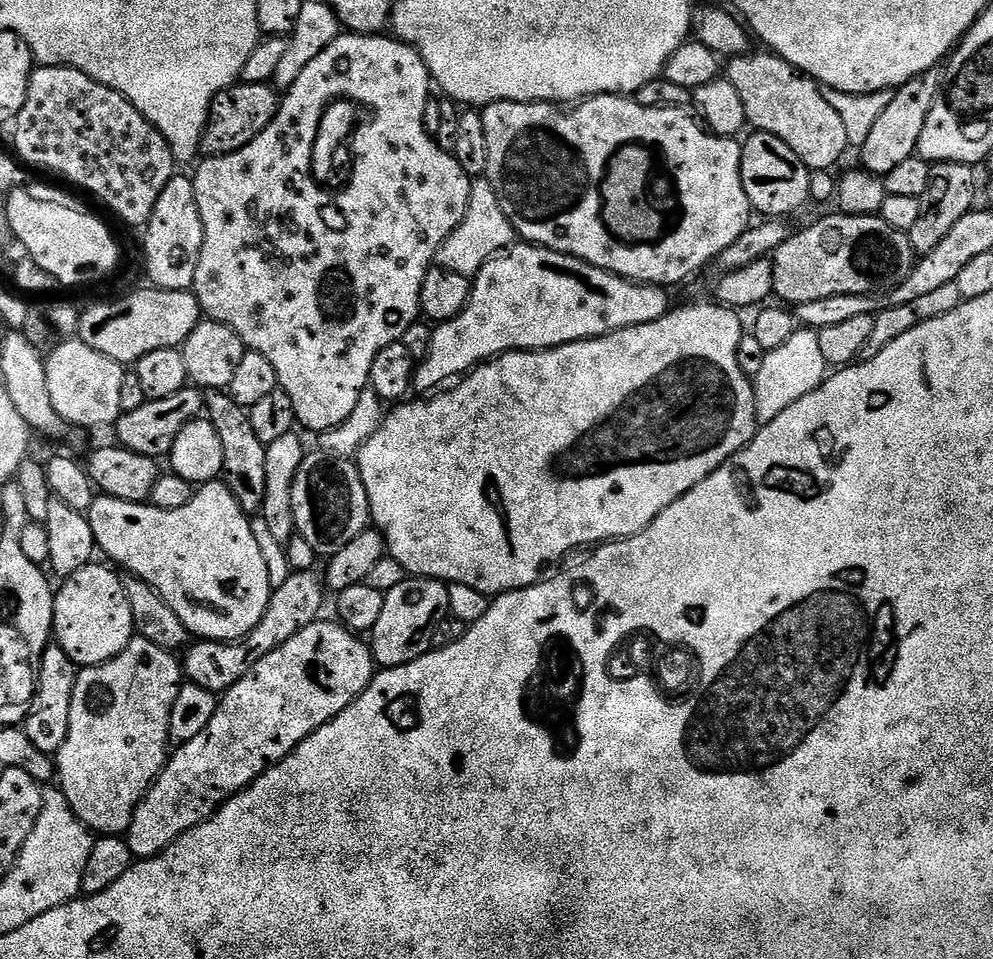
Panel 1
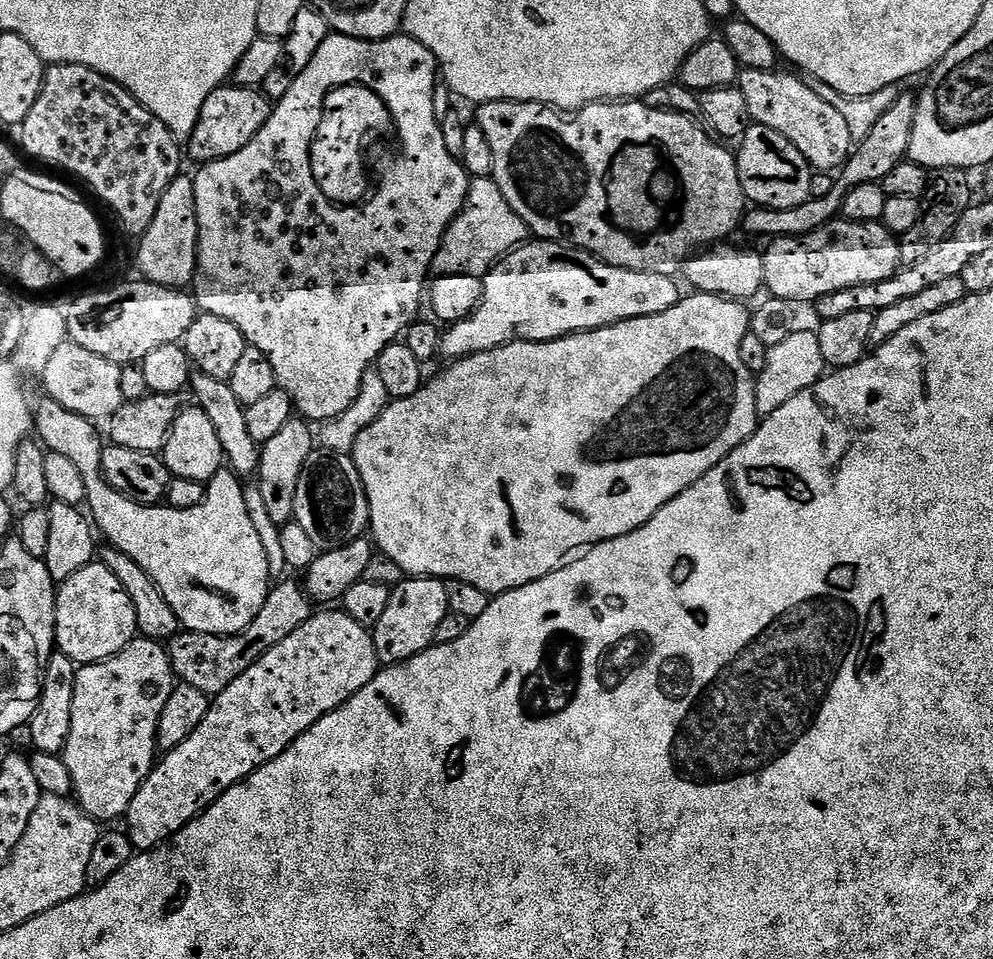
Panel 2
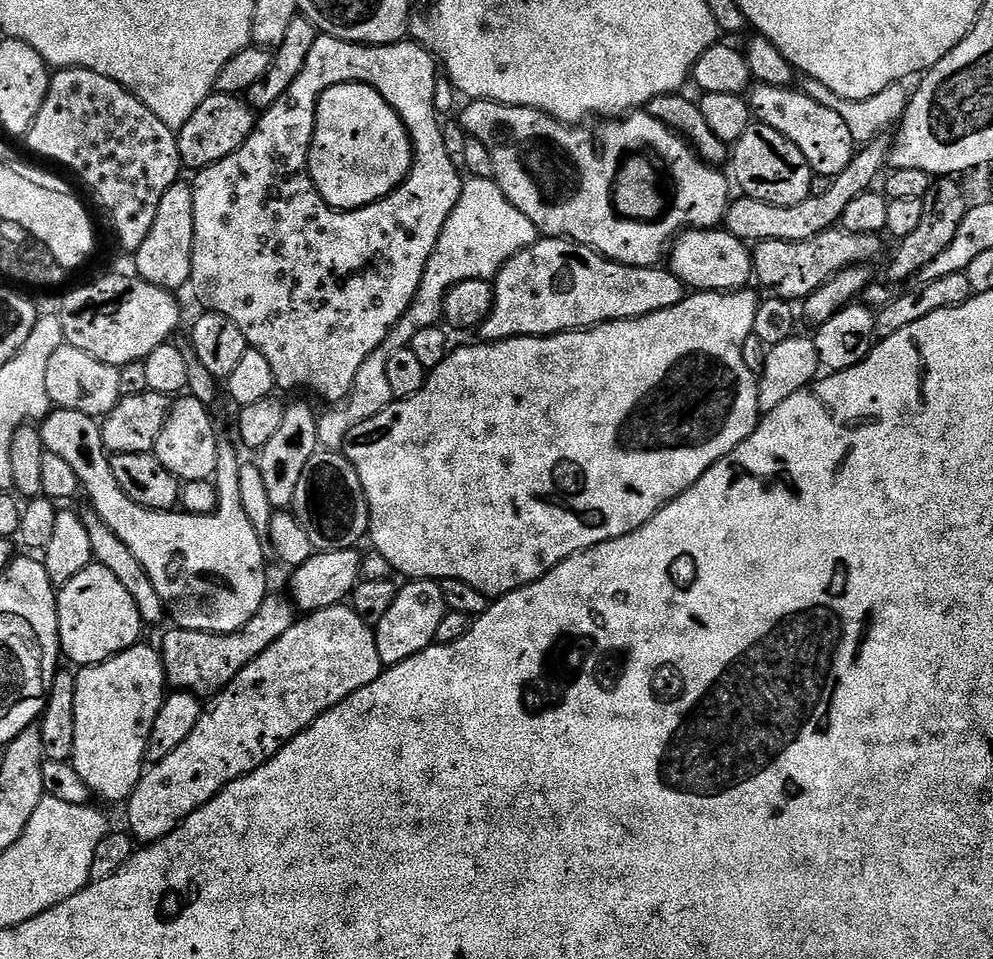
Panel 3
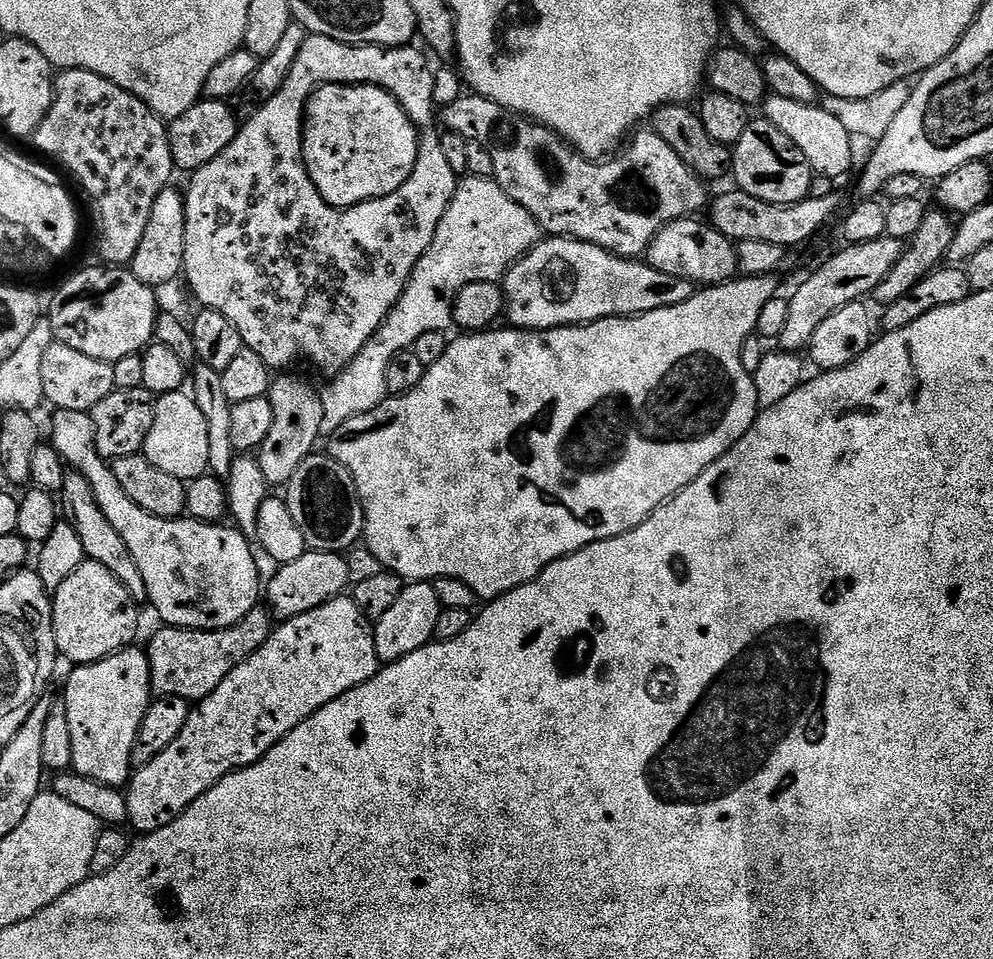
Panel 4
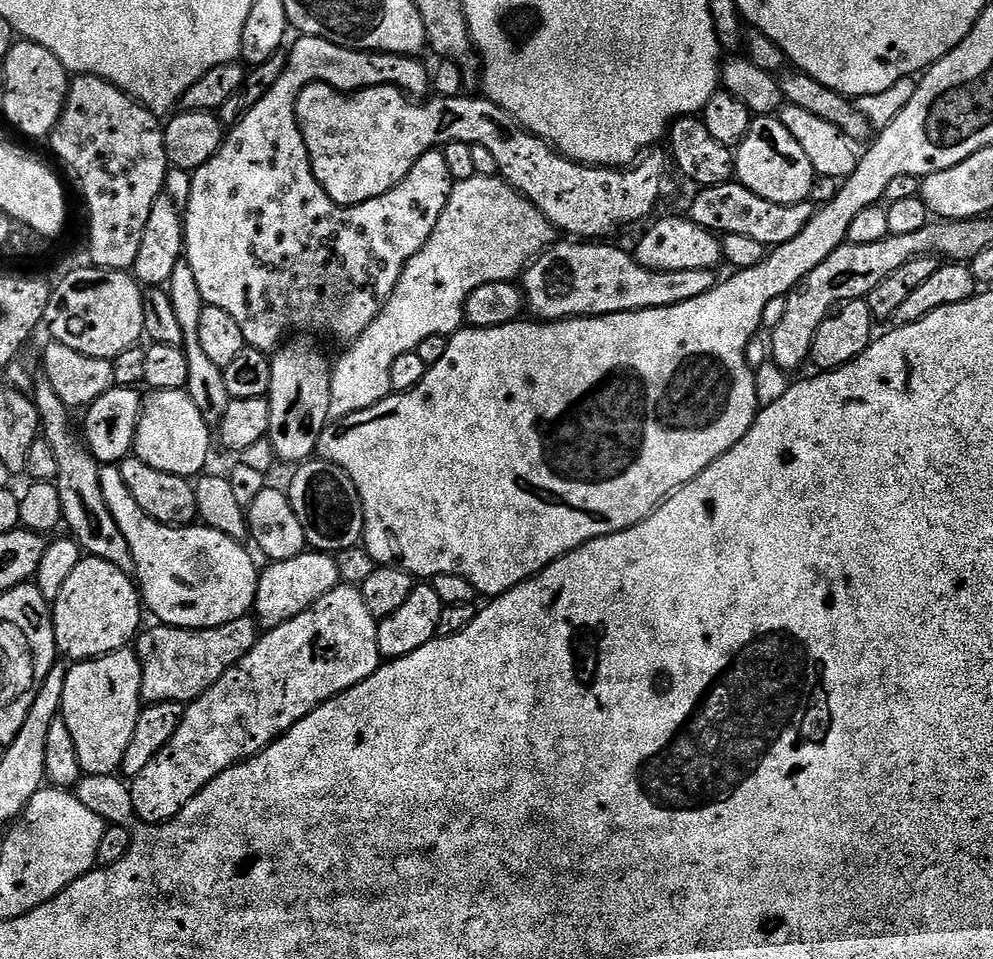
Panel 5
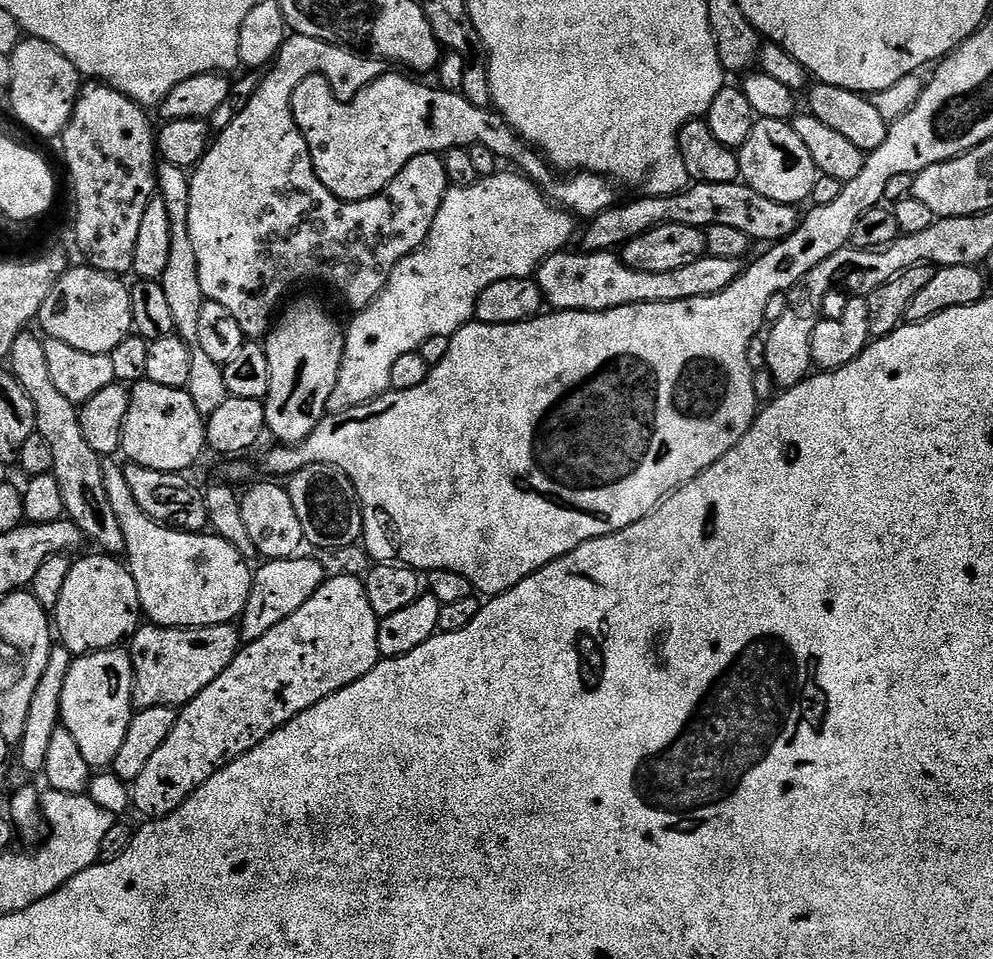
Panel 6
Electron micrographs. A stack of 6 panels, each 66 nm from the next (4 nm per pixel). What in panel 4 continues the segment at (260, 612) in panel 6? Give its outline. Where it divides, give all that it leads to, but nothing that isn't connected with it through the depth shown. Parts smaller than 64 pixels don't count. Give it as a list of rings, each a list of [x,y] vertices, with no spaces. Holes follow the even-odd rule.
[[[309,550],[302,554],[302,558],[297,558],[289,564],[281,564],[275,571],[272,581],[269,584],[267,581],[266,584],[266,604],[281,621],[293,620],[296,616],[306,614],[338,596],[345,595],[350,584],[347,559],[339,552]]]

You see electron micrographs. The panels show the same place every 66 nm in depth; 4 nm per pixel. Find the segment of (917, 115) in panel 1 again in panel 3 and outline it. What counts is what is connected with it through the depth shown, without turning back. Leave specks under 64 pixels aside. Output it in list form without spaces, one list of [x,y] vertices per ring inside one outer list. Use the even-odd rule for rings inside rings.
[[[887,135],[875,136],[869,144],[863,145],[852,155],[850,166],[842,170],[842,174],[832,177],[832,185],[827,194],[808,196],[794,206],[778,206],[770,202],[762,202],[758,198],[741,195],[740,200],[733,199],[728,206],[726,231],[734,234],[734,238],[745,242],[777,240],[778,242],[806,242],[826,230],[839,225],[842,214],[846,214],[846,206],[858,198],[858,194],[869,191],[872,184],[885,175],[890,164],[893,141]]]

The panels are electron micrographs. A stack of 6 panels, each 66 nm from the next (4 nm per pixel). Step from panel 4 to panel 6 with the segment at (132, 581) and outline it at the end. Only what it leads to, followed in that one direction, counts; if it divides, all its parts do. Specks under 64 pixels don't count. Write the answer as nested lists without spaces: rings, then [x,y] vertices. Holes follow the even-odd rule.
[[[25,330],[14,338],[14,344],[8,355],[6,364],[12,376],[18,378],[22,390],[30,394],[30,402],[34,402],[34,418],[36,432],[46,438],[50,451],[54,453],[54,466],[51,475],[58,482],[58,490],[62,490],[64,516],[82,530],[85,541],[90,545],[97,544],[101,553],[119,557],[124,552],[122,526],[118,526],[118,518],[114,515],[114,506],[110,506],[110,497],[106,494],[104,481],[105,465],[102,457],[86,443],[80,425],[80,410],[77,405],[65,398],[50,379],[50,366],[46,362],[46,346],[35,331]]]

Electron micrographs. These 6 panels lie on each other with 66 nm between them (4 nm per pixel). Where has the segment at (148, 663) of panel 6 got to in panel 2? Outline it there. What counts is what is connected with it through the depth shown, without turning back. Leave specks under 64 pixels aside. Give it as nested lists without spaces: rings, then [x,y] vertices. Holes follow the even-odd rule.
[[[289,578],[273,583],[268,589],[268,597],[258,610],[254,622],[246,626],[246,630],[239,636],[215,636],[201,632],[181,631],[167,645],[168,657],[172,663],[172,672],[181,684],[195,686],[210,698],[215,698],[219,692],[226,690],[234,678],[241,676],[262,654],[274,650],[282,638],[290,638],[298,626],[302,626],[314,615],[314,601],[308,595],[303,583],[296,584]]]

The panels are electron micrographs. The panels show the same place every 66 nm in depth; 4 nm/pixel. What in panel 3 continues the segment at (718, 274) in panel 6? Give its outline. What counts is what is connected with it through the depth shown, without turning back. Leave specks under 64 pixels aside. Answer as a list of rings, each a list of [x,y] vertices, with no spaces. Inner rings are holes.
[[[555,238],[537,239],[536,243],[531,244],[529,248],[522,250],[517,256],[506,261],[500,273],[494,278],[494,287],[496,290],[494,306],[490,310],[490,314],[484,319],[484,323],[478,329],[479,335],[484,335],[481,337],[488,342],[493,340],[509,340],[515,336],[557,336],[559,332],[574,332],[586,328],[595,328],[598,324],[608,324],[612,320],[637,320],[640,316],[649,316],[658,310],[670,310],[670,306],[678,306],[678,302],[682,302],[686,295],[683,282],[667,267],[635,268],[634,266],[626,266],[625,264],[608,260],[605,256],[594,251],[594,249],[576,244],[572,240],[557,240]]]

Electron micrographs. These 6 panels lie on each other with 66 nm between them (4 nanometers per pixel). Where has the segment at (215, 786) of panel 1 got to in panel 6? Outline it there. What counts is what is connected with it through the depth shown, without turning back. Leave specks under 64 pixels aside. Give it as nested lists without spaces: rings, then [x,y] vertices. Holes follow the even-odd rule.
[[[358,576],[327,577],[302,610],[290,614],[286,622],[278,622],[278,626],[262,634],[262,638],[245,643],[230,666],[226,666],[226,670],[222,670],[202,694],[179,709],[174,730],[170,730],[166,742],[158,746],[142,774],[131,781],[132,808],[140,811],[144,818],[169,816],[175,808],[182,806],[191,792],[198,790],[198,786],[242,754],[254,750],[258,742],[290,722],[290,718],[302,714],[302,710],[310,710],[310,706],[322,702],[322,698],[365,676],[382,659],[378,646],[379,629],[380,620],[374,610],[370,610],[370,598],[366,598],[363,579]]]

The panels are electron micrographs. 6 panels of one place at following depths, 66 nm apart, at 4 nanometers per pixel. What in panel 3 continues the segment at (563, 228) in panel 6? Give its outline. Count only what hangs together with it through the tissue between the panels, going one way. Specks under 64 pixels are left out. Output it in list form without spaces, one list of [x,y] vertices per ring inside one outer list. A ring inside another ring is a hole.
[[[465,179],[458,206],[454,206],[450,218],[446,218],[446,226],[442,226],[442,234],[426,262],[414,302],[396,323],[394,330],[390,330],[382,346],[378,346],[378,350],[374,350],[374,354],[362,362],[362,370],[358,370],[354,378],[354,386],[348,391],[346,403],[337,403],[333,412],[317,419],[319,447],[324,450],[343,449],[346,434],[350,434],[354,426],[366,422],[366,418],[374,418],[374,414],[382,414],[382,410],[392,404],[394,397],[386,378],[387,359],[395,351],[409,347],[418,330],[435,328],[443,321],[444,303],[450,289],[458,286],[458,282],[467,280],[492,280],[506,261],[529,248],[537,239],[534,222],[530,222],[530,218],[526,218],[526,214],[522,214],[522,210],[518,210],[518,206],[514,206],[506,194],[502,194],[495,179]]]

